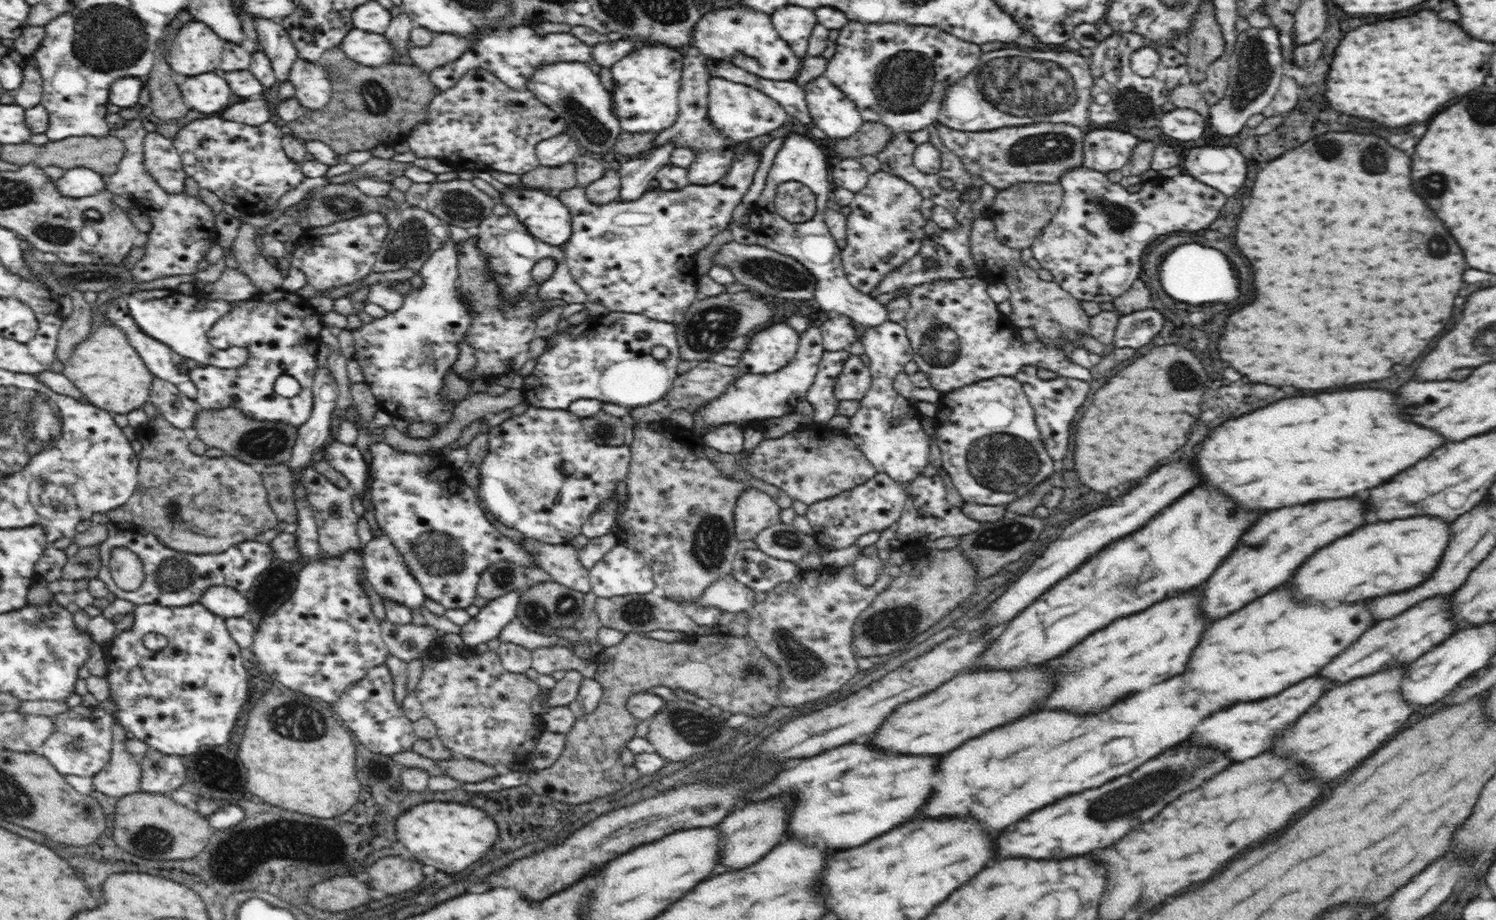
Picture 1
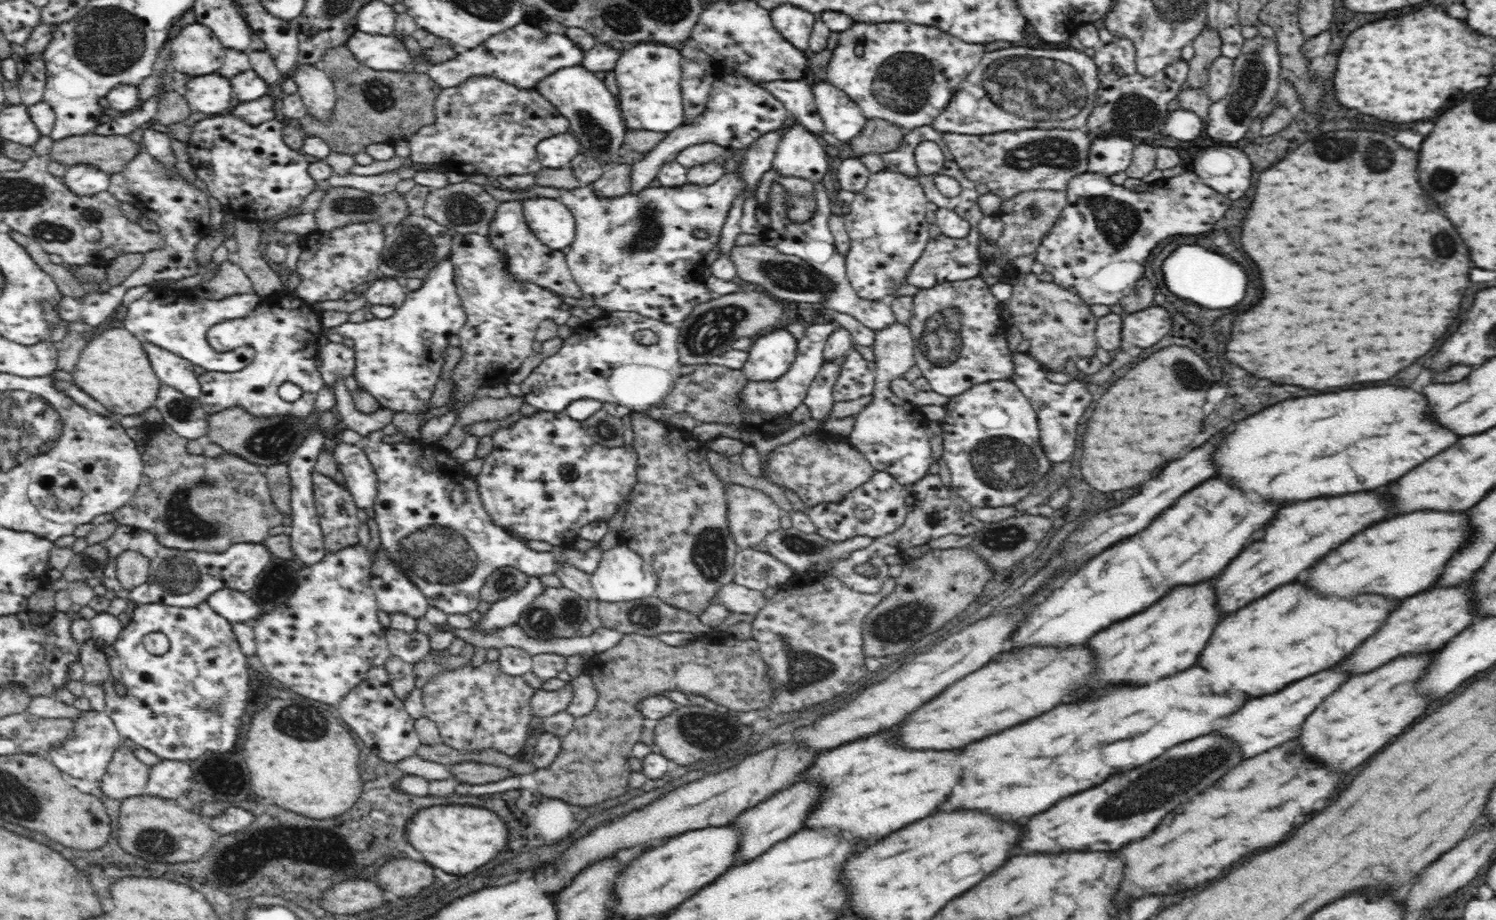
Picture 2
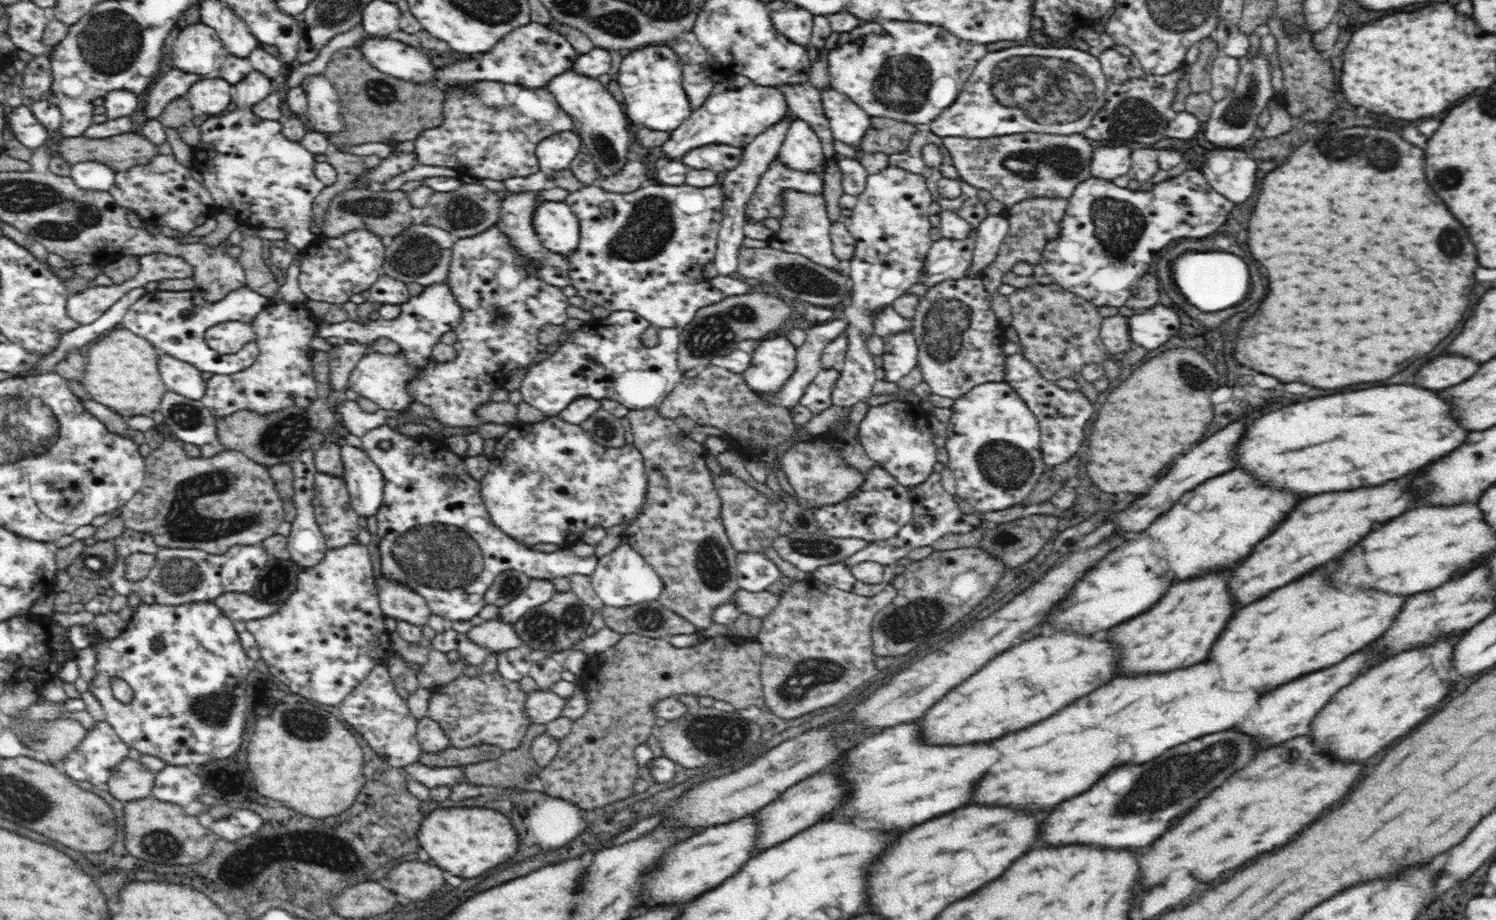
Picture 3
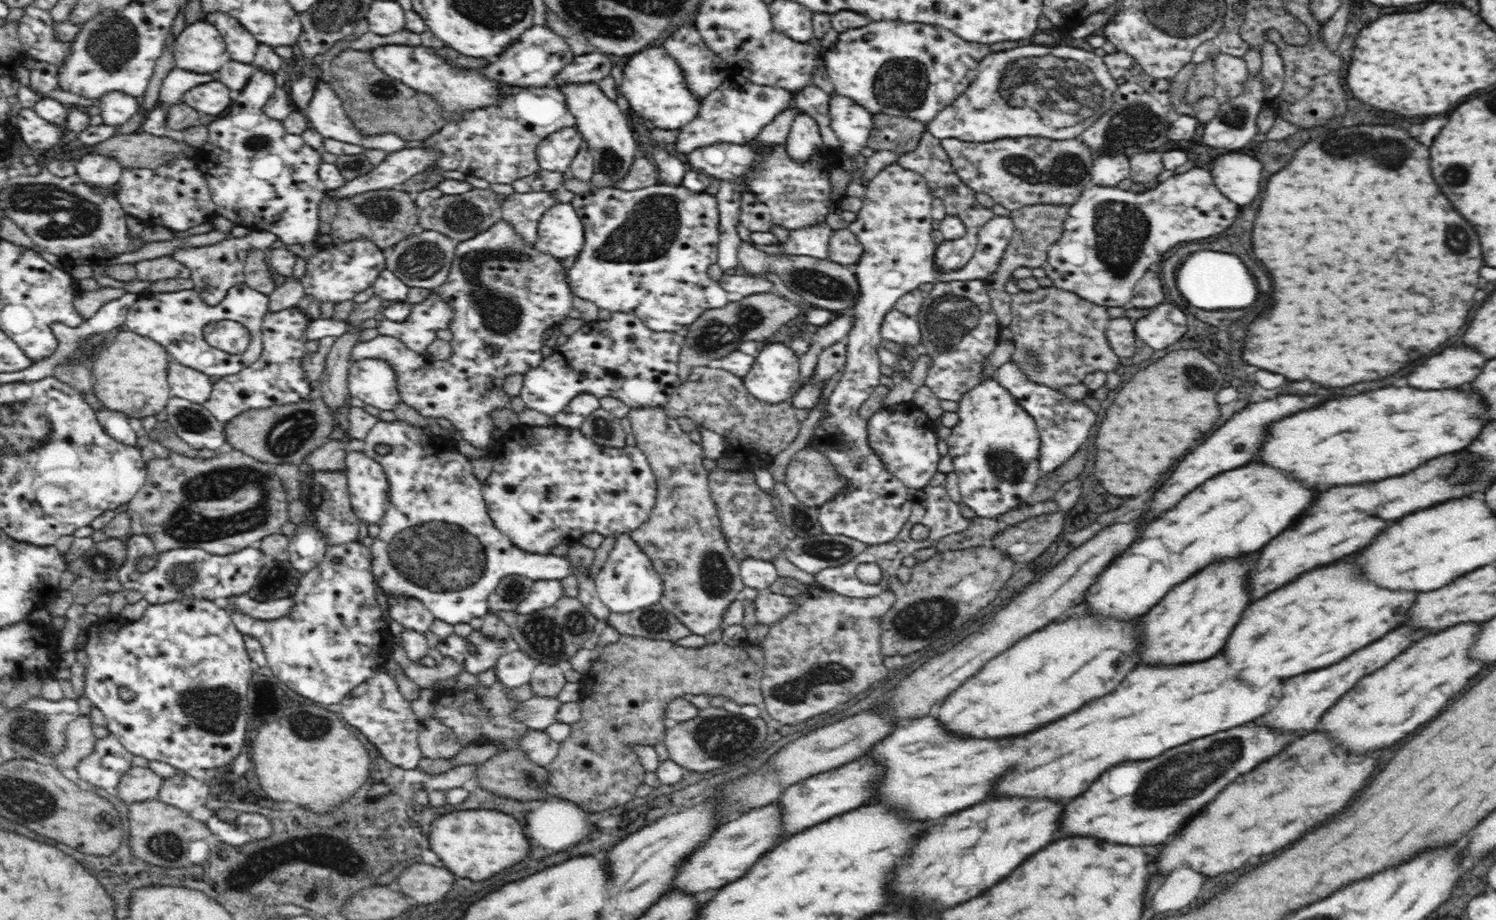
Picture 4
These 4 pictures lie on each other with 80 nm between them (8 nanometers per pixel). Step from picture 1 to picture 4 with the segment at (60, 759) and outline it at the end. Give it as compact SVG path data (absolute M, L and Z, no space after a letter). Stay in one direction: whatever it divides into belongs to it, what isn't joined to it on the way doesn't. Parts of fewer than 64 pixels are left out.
M107 732L105 737L94 738L94 750L78 760L74 768L79 780L113 791L120 776L132 766L132 757L131 752L111 732Z

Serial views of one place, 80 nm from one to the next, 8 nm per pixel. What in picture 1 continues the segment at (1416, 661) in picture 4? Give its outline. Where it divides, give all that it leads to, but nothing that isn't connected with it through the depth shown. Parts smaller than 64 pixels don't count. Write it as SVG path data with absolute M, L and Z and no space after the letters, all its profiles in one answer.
M1392 668L1386 672L1376 672L1374 676L1350 680L1344 686L1336 686L1298 724L1294 724L1294 732L1286 732L1270 752L1286 752L1286 756L1294 756L1294 760L1302 760L1318 780L1332 780L1362 760L1366 760L1376 748L1390 740L1394 732L1398 732L1414 712L1410 704L1406 704L1400 696L1400 680L1406 668Z

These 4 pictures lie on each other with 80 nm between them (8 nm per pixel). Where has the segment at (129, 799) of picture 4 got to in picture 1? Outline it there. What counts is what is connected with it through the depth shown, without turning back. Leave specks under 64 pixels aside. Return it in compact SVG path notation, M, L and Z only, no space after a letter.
M109 696L105 701L99 702L97 707L112 717L113 751L108 764L91 777L93 790L116 799L134 792L141 792L140 765L136 761L136 756L122 745L126 732L120 726L120 721L113 718L116 712L114 699Z

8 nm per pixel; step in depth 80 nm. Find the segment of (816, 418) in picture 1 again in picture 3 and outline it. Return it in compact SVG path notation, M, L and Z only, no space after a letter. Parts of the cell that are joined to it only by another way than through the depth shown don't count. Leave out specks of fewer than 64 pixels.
M822 369L816 375L816 378L808 385L808 388L804 391L799 404L809 408L813 415L824 412L827 408L830 408L831 392L833 386L838 380L840 371L836 369Z

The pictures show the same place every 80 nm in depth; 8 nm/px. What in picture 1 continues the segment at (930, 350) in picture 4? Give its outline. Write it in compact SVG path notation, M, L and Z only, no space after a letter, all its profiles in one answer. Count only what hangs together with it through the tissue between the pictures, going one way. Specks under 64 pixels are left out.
M980 276L938 279L911 287L906 294L910 308L902 325L915 352L913 360L926 374L934 391L952 392L978 380L1015 376L1026 365L1092 382L1092 373L1068 358L1059 348L1048 348L1038 340L1023 341L1015 324L998 311L987 285L988 282Z

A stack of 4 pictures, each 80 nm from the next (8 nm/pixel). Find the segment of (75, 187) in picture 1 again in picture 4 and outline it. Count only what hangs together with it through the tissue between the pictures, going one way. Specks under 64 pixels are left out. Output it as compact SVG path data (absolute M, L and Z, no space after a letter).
M84 156L74 164L75 174L90 188L112 188L125 170L116 160L106 156Z

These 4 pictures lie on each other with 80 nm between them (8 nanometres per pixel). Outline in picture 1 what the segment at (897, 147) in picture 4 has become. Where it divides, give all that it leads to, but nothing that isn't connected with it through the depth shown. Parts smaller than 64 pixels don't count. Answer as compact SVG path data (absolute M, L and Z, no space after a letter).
M864 122L858 132L846 139L838 139L832 144L832 148L842 159L859 160L862 156L878 155L894 135L884 124Z

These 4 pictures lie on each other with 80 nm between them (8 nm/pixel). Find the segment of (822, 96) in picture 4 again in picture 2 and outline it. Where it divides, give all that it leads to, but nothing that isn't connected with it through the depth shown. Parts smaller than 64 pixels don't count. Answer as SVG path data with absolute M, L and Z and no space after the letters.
M801 79L798 81L773 81L758 84L760 88L769 90L781 102L796 122L804 124L809 131L820 135L825 131L823 120L817 114L814 96L810 85Z

